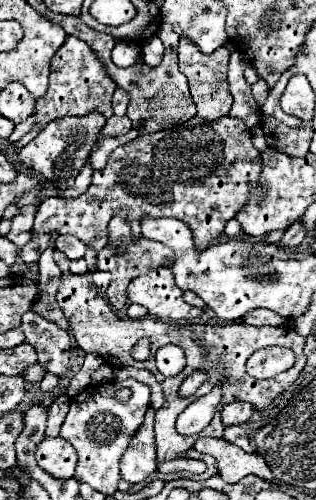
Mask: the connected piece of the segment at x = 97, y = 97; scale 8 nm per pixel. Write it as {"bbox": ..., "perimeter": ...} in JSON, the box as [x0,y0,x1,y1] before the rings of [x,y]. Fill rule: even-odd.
{"bbox":[16,36,116,150],"perimeter":[[[68,36],[66,44],[52,56],[50,62],[50,84],[48,92],[36,100],[36,124],[34,130],[28,132],[20,142],[16,142],[16,150],[26,146],[38,132],[52,122],[54,118],[62,116],[86,116],[90,112],[100,112],[106,118],[112,116],[112,94],[116,90],[116,82],[108,74],[104,74],[104,68],[100,60],[96,60],[96,54],[88,48],[88,44],[74,37]]]}

